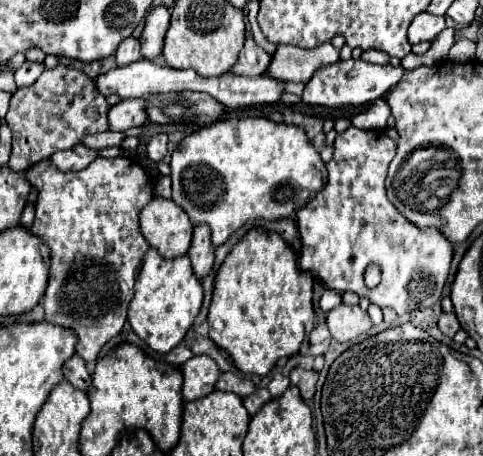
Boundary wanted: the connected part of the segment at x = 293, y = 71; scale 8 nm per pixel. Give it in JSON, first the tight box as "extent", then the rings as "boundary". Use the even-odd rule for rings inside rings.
{"extent":[268,42,340,82],"boundary":[[[330,42],[318,48],[296,48],[290,44],[280,44],[274,52],[268,76],[286,82],[308,82],[316,70],[340,62],[340,50]]]}

